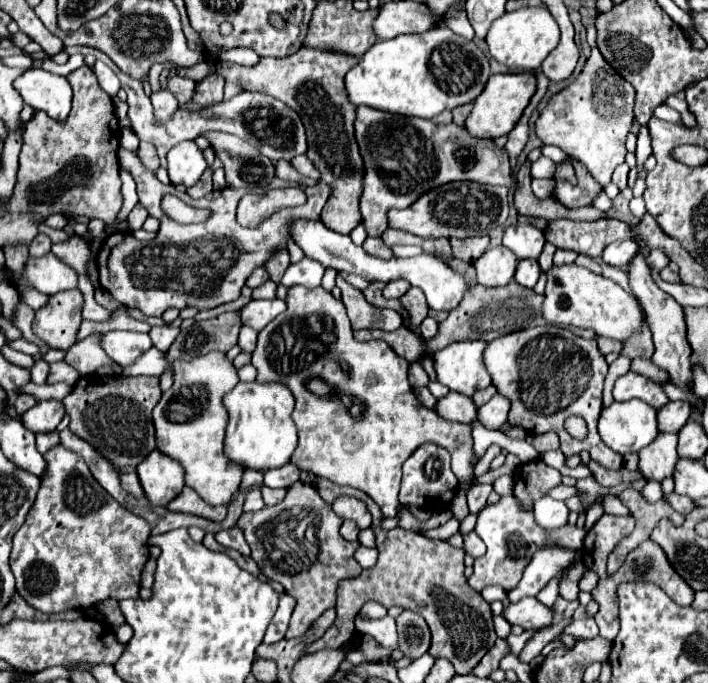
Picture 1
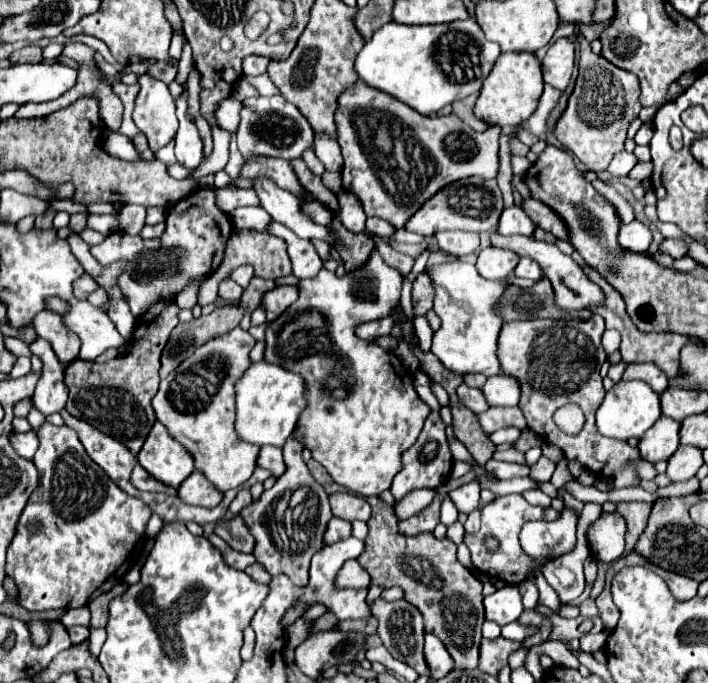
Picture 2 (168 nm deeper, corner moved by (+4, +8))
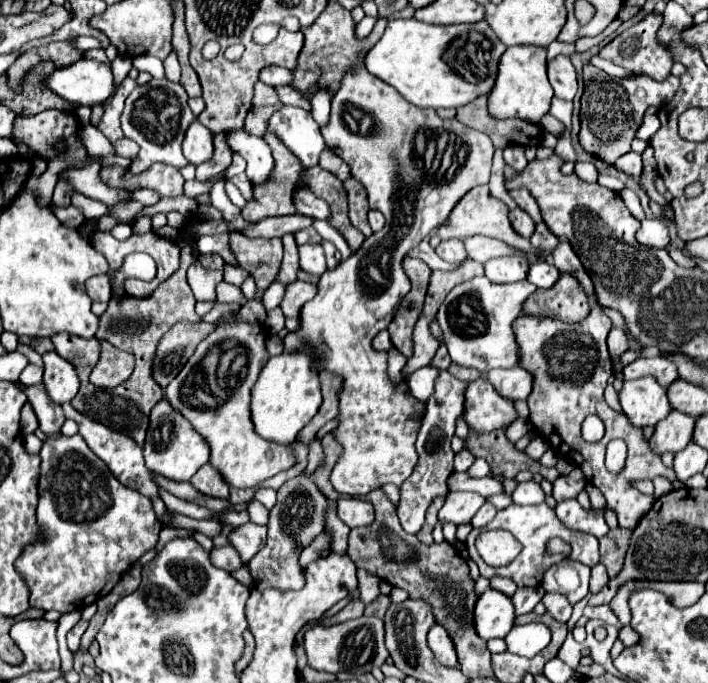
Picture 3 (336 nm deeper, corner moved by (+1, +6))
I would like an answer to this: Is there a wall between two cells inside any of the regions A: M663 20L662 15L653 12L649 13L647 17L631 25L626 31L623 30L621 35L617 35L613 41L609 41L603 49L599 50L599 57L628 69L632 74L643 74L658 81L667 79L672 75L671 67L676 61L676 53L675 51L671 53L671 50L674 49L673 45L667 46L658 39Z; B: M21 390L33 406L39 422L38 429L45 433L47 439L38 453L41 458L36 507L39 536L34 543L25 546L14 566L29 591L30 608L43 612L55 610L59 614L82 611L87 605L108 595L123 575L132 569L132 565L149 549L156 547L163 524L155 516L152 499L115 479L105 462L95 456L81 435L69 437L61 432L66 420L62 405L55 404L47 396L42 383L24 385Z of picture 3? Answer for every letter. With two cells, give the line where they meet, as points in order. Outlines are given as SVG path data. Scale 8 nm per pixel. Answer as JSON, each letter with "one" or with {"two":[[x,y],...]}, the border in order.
{"A":"one","B":"one"}

